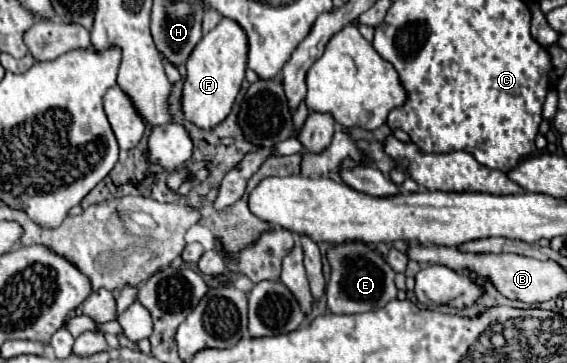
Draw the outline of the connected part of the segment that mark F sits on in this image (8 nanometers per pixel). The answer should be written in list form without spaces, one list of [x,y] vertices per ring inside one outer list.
[[[221,18],[221,22],[203,36],[187,60],[187,80],[183,88],[183,112],[187,120],[203,130],[211,130],[225,120],[239,94],[245,70],[247,34],[243,34],[243,28],[235,20]]]

